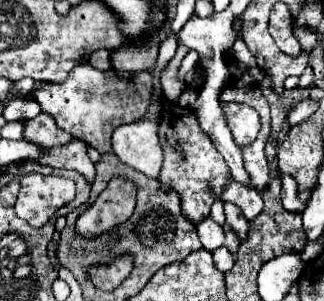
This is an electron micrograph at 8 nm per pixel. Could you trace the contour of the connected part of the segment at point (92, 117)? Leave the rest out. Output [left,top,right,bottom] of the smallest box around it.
[33,64,153,152]

